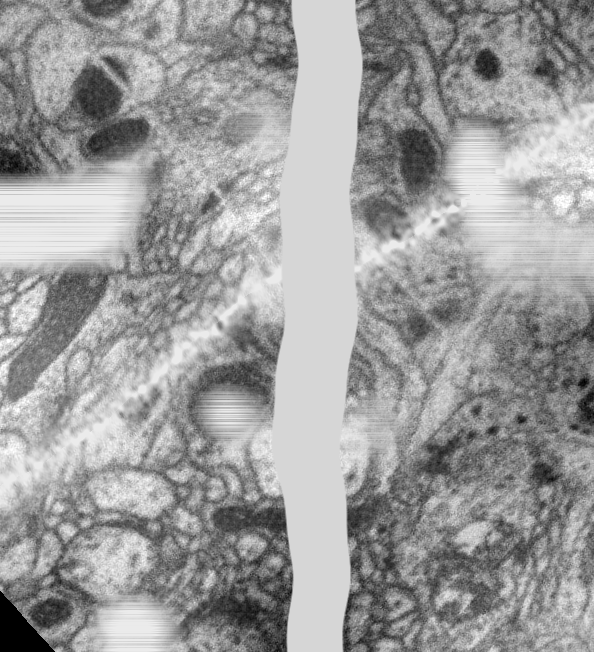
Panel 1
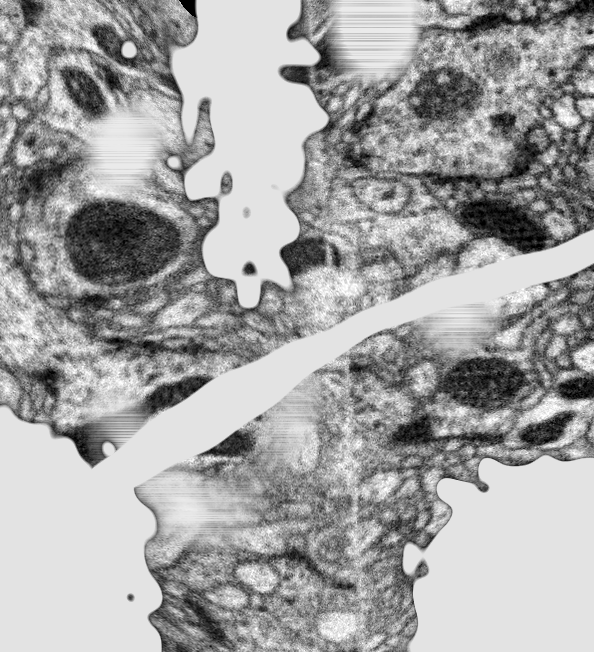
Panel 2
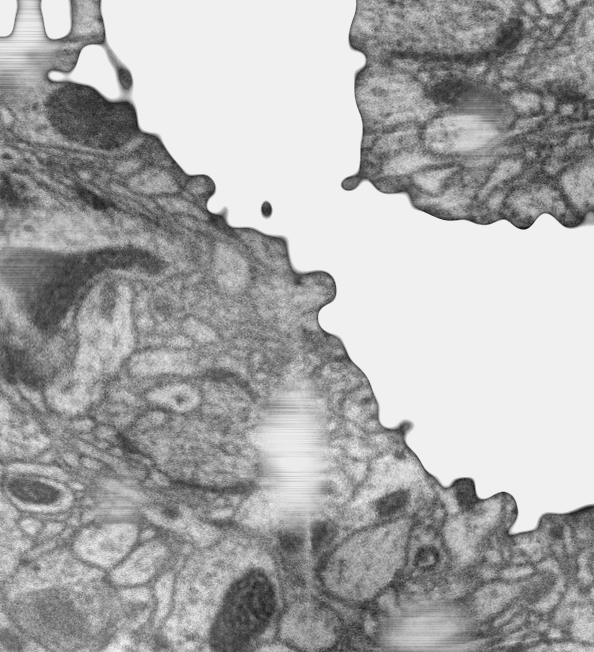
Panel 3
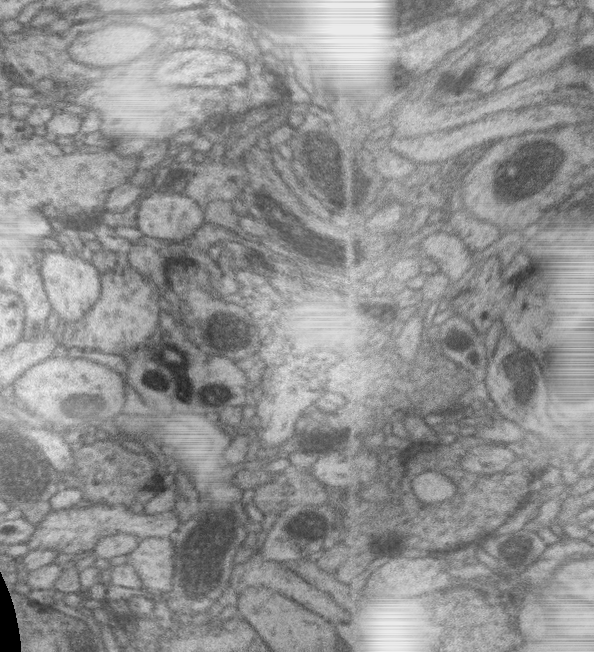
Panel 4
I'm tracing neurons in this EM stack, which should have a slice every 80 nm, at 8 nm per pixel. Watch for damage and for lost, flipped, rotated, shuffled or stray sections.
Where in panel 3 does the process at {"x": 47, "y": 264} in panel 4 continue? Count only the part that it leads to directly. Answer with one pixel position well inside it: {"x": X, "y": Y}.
{"x": 590, "y": 187}

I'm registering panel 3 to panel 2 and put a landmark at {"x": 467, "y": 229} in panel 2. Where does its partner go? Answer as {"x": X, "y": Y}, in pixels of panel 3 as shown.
{"x": 434, "y": 106}

